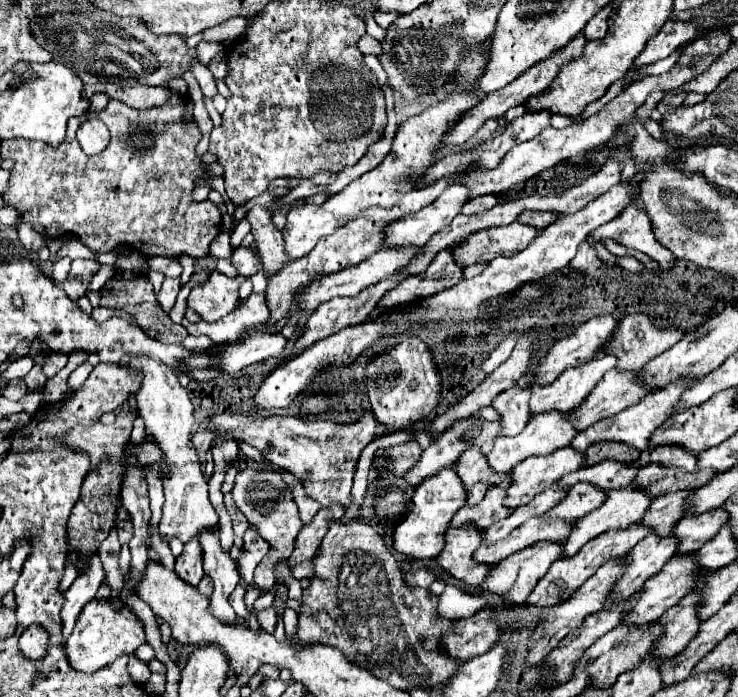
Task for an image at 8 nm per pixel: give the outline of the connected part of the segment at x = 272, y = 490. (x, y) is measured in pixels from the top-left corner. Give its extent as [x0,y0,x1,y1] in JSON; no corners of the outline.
[232,465,302,591]

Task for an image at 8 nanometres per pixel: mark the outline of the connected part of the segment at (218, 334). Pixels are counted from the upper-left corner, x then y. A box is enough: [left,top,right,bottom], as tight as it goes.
[181,293,270,345]

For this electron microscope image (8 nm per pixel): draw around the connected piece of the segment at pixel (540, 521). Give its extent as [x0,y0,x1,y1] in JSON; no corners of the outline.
[474,515,572,565]

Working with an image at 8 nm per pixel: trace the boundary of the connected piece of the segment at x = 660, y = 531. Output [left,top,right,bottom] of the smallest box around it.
[640,491,692,537]

